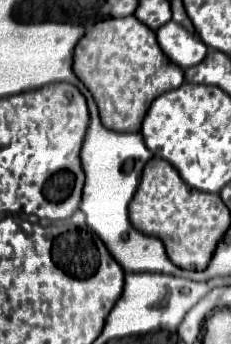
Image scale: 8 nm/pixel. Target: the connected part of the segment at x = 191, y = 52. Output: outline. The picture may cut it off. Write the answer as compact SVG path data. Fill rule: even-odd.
M169 21L157 29L157 41L163 53L183 69L199 63L207 53L207 45L203 45L201 39L185 31L175 21Z

